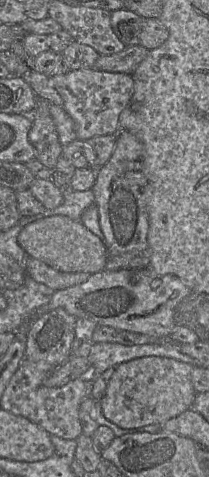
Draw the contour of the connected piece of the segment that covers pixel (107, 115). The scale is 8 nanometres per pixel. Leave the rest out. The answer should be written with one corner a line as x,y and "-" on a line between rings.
95,68
70,70
59,76
50,76
49,82
63,99
62,107
74,121
77,139
118,134
119,117
134,93
131,74
106,72

